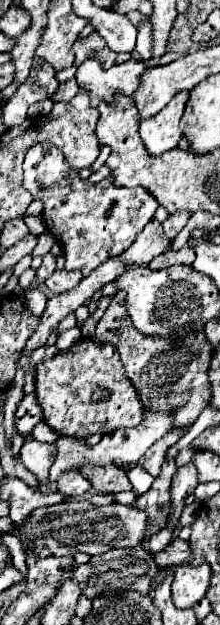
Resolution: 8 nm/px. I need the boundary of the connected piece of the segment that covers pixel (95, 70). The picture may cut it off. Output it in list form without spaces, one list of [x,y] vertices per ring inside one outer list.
[[[135,58],[123,64],[115,64],[109,70],[105,70],[97,60],[87,60],[77,68],[75,78],[81,86],[87,86],[91,94],[91,106],[97,108],[101,102],[113,102],[117,92],[133,96],[143,70],[145,62]]]

